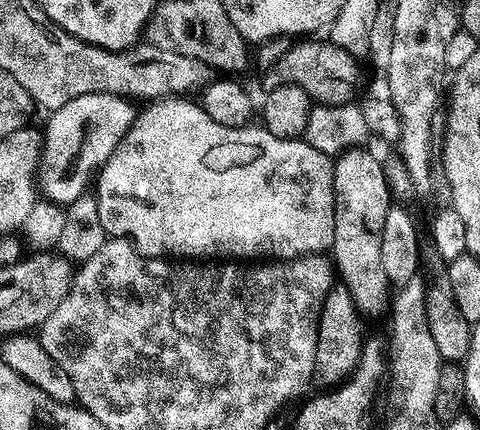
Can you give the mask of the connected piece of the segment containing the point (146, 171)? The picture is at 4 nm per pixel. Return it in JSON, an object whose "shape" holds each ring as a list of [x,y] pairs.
{"shape":[[[162,98],[151,103],[150,108],[137,115],[126,130],[122,142],[110,154],[107,162],[100,167],[94,180],[94,195],[97,200],[98,218],[107,235],[112,238],[129,240],[137,252],[155,258],[211,258],[216,262],[291,262],[303,256],[318,256],[327,253],[334,242],[334,182],[332,181],[333,161],[325,152],[314,150],[303,138],[287,140],[267,132],[264,127],[245,126],[227,128],[218,126],[210,114],[199,103],[191,104],[188,98]]]}

